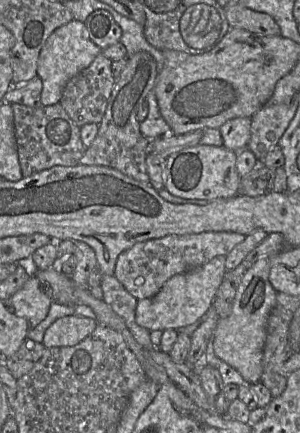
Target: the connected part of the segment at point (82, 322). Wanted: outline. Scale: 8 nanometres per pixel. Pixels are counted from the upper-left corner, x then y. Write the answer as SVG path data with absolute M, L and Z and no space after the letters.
M75 314L59 318L46 330L42 344L45 347L75 346L89 336L97 325L96 319Z

